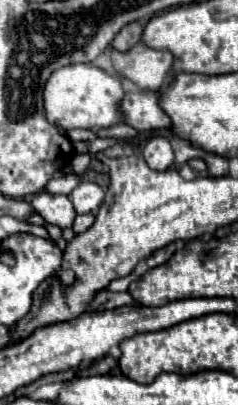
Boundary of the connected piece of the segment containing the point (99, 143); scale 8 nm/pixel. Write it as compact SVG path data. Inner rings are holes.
M97 137L93 142L89 144L89 153L91 153L92 156L95 156L95 154L99 151L105 150L110 146L113 146L118 142L115 138L100 138Z

